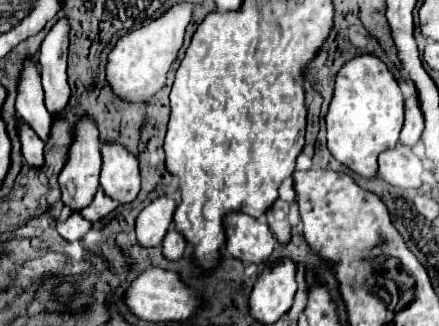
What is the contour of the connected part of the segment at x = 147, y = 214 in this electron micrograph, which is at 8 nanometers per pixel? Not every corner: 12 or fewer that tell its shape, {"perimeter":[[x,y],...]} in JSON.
{"perimeter":[[153,199],[135,219],[143,247],[161,245],[175,199]]}

